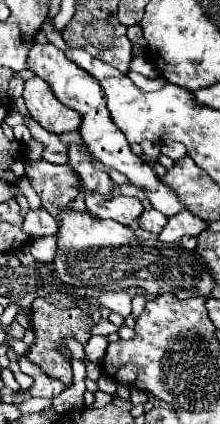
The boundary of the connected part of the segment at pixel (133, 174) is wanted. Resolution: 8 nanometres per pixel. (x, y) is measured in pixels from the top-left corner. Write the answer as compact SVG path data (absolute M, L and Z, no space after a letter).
M34 43L34 47L30 49L28 67L52 87L52 91L60 103L64 103L70 109L76 109L82 115L82 125L80 125L82 143L92 151L92 155L100 163L124 173L128 177L130 185L144 191L146 197L150 199L152 207L156 211L164 213L166 217L174 217L176 213L186 209L186 205L180 201L180 197L174 193L174 189L170 189L166 183L162 183L162 179L154 173L152 165L138 159L138 155L134 155L130 151L126 137L122 137L122 133L118 133L118 127L110 121L110 113L106 109L106 97L102 97L102 87L98 85L98 81L94 81L94 77L90 77L90 73L86 73L72 61L66 61L66 55L52 43Z

